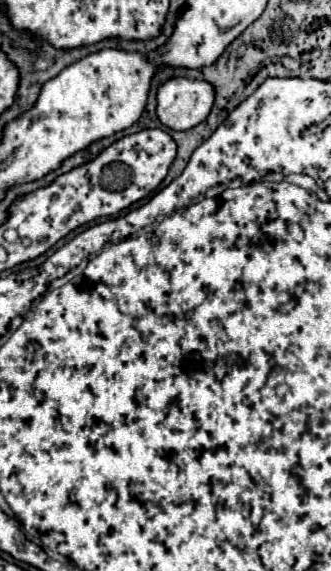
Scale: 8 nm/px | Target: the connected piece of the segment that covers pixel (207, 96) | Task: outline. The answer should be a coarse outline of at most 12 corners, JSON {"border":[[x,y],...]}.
{"border":[[171,78],[157,90],[157,116],[171,130],[201,124],[215,88]]}

